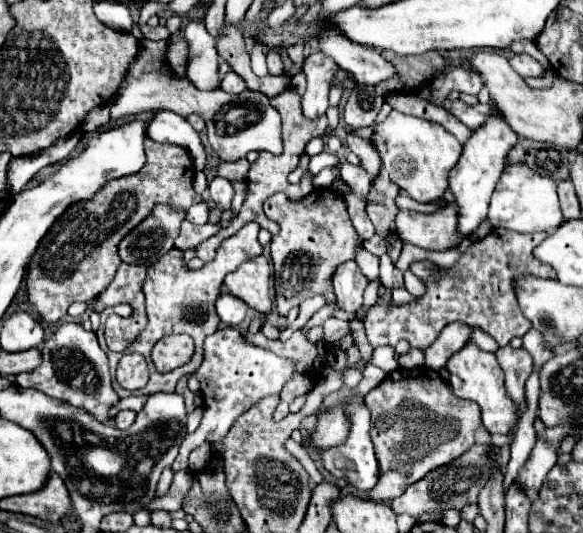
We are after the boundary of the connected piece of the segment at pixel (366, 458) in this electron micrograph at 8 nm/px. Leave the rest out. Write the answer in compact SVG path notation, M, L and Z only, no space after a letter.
M367 366L363 370L363 380L357 384L357 388L341 388L333 394L329 394L321 408L331 408L333 404L343 404L343 402L349 402L347 406L347 412L351 416L351 432L349 432L349 438L345 444L341 444L339 448L331 448L327 452L321 454L321 460L323 460L323 466L335 476L335 478L341 478L345 480L347 484L359 488L359 490L371 490L379 478L379 468L377 468L377 458L375 458L375 452L373 452L373 442L369 438L369 410L367 406L363 404L363 396L373 390L373 386L377 386L381 382L381 378L385 378L387 374L381 370L381 368L375 368L375 366Z

